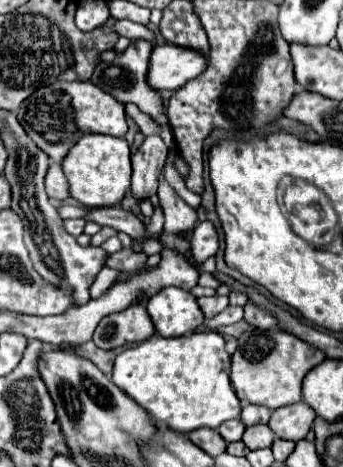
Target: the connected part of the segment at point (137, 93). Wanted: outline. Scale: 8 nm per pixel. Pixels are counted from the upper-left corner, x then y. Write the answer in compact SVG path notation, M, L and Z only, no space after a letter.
M134 40L120 58L112 60L112 62L100 62L94 70L94 84L98 88L102 88L104 92L108 92L110 96L114 96L118 102L126 104L126 102L134 102L144 114L148 114L158 126L164 126L168 124L168 118L166 118L166 112L164 112L164 100L162 96L158 94L158 90L152 90L146 76L148 76L148 58L150 58L150 52L152 52L152 46L150 42L144 42L144 40Z

